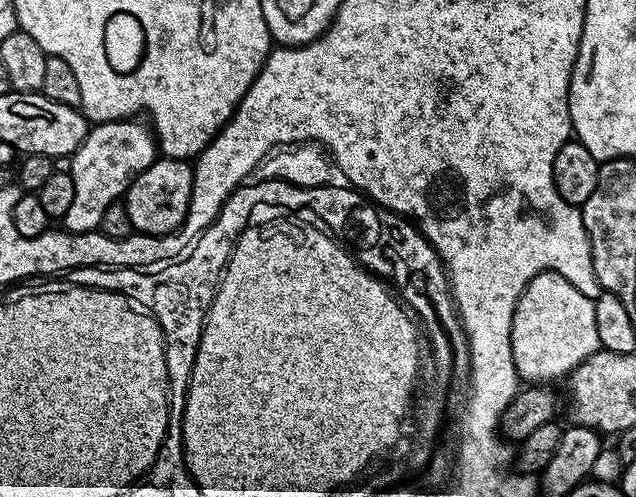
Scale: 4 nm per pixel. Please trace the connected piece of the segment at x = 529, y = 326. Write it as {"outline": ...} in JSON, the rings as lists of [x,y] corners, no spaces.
{"outline":[[[547,270],[533,277],[528,285],[525,286],[525,290],[516,304],[515,315],[512,317],[511,352],[518,377],[531,384],[547,384],[545,382],[549,380],[555,380],[561,376],[563,378],[571,374],[575,367],[577,367],[579,363],[582,363],[587,356],[591,356],[595,353],[595,351],[599,350],[600,340],[596,329],[594,304],[595,300],[584,296],[580,287],[576,283],[567,280],[565,277],[561,276],[559,273],[555,273],[553,270]]]}

